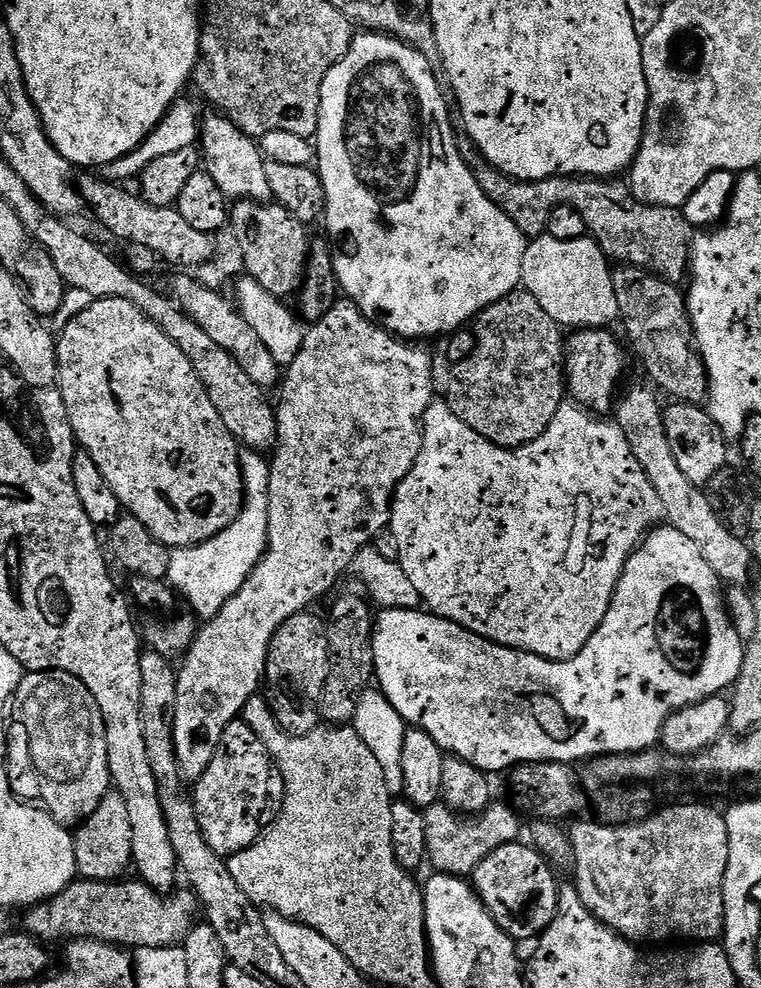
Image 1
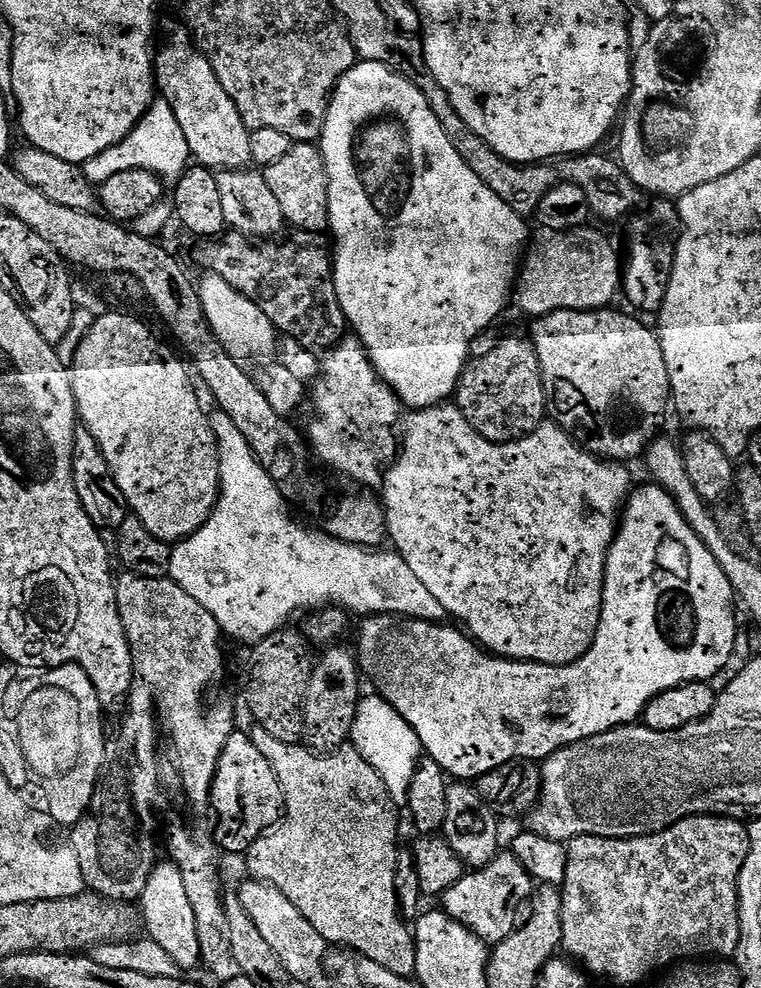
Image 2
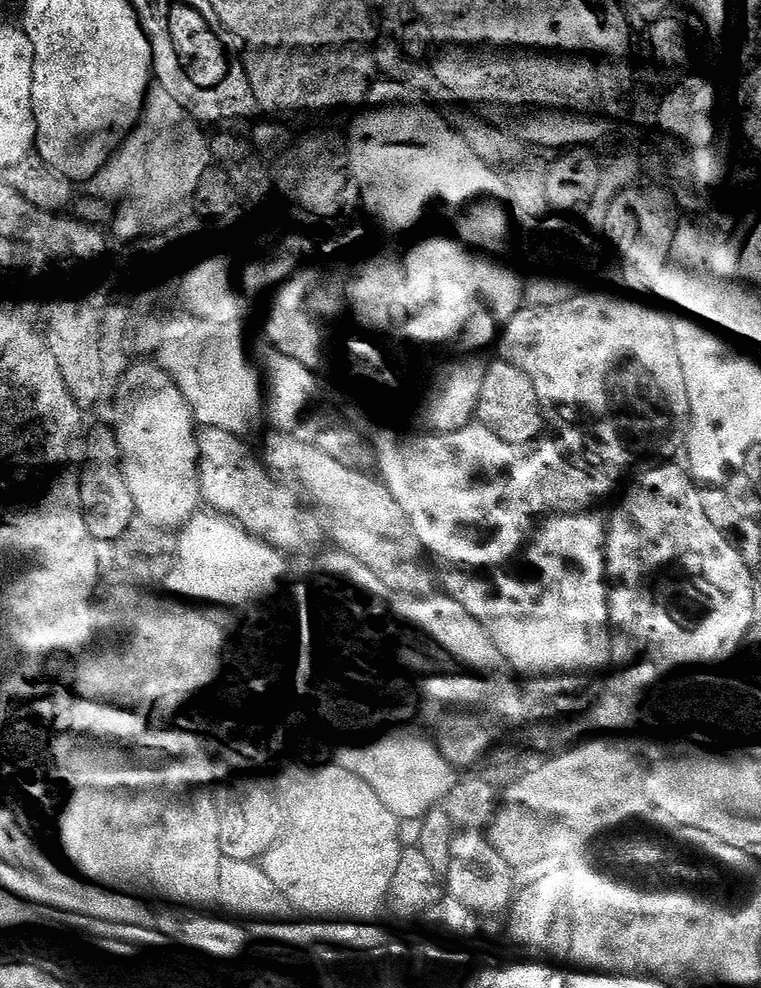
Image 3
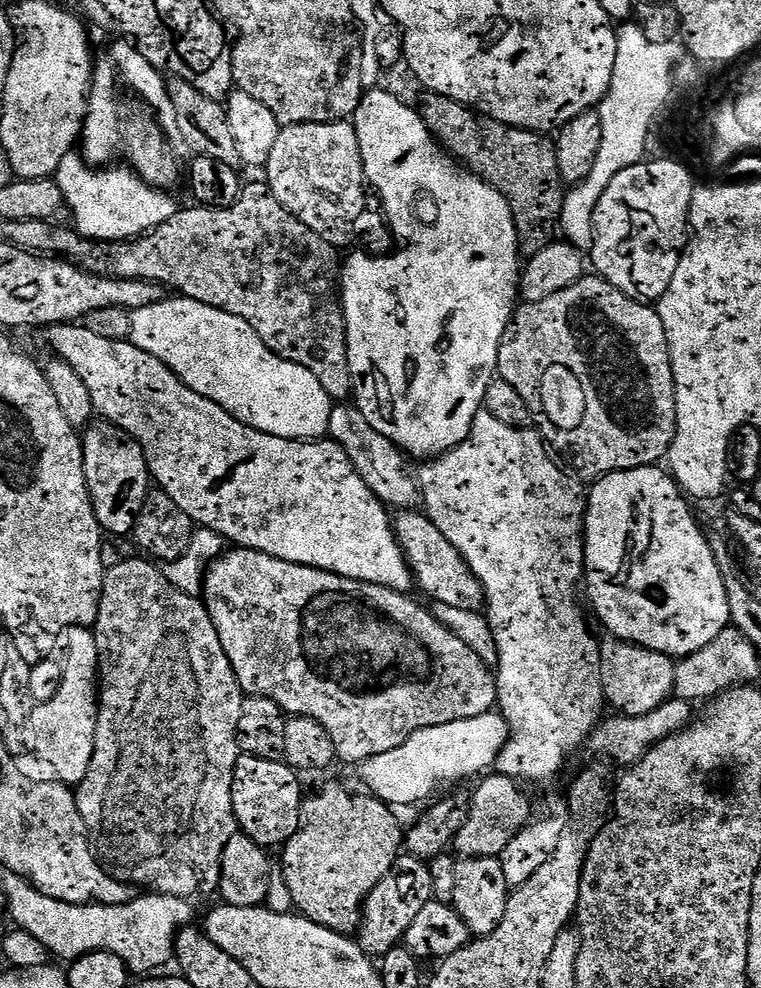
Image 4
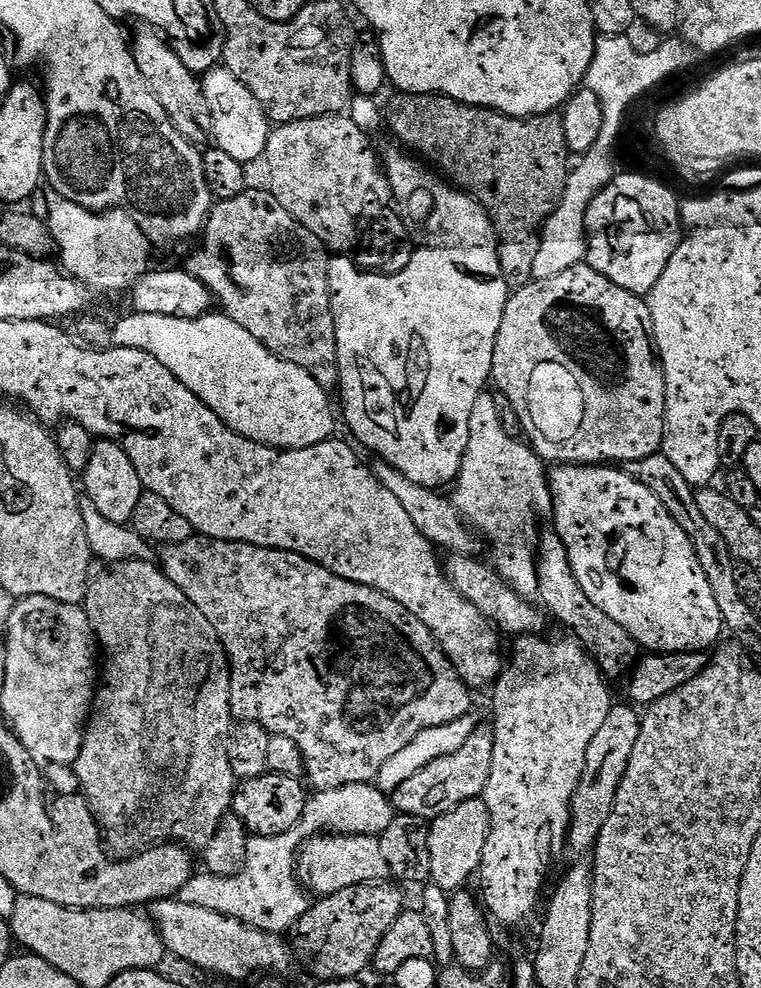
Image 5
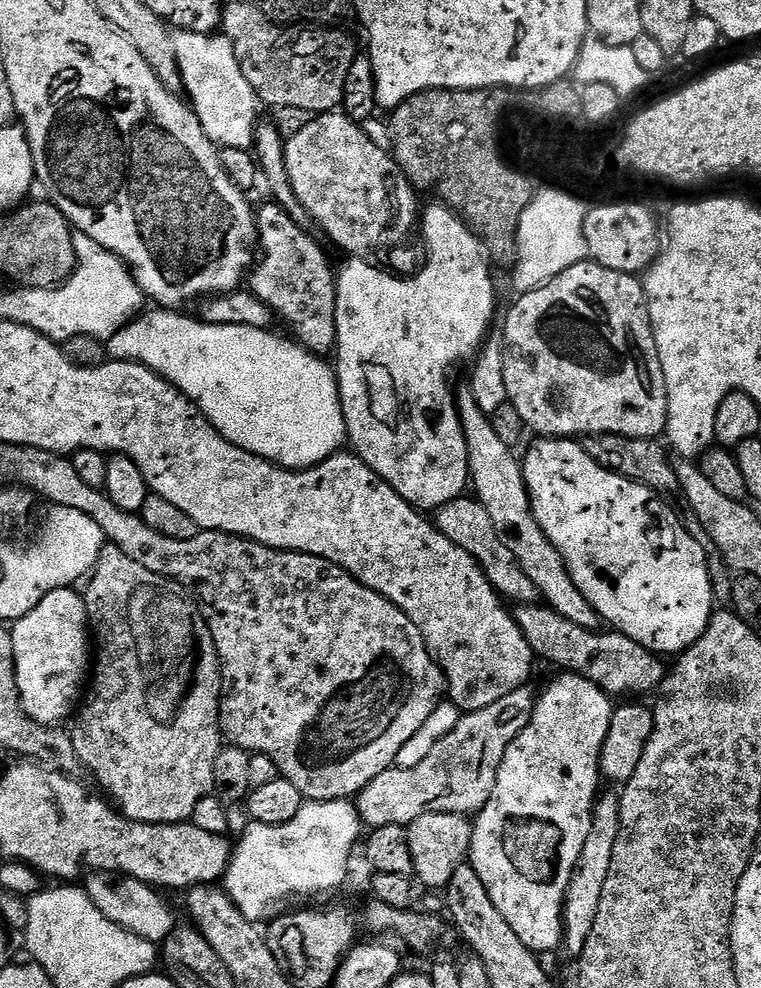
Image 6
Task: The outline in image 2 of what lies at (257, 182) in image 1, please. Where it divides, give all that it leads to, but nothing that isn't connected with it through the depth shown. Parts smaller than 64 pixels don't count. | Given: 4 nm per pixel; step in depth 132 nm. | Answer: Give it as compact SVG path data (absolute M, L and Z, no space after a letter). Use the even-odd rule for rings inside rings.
M187 27L172 32L168 45L159 49L154 60L154 80L162 91L162 98L170 102L178 122L186 134L186 142L192 151L191 159L197 165L213 170L244 170L253 163L251 144L253 133L242 122L238 106L222 90L218 74Z

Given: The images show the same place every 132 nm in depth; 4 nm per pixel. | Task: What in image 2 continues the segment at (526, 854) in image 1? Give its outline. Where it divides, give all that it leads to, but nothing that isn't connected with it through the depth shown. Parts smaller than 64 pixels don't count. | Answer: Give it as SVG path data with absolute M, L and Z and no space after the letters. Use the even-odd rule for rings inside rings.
M497 854L484 868L465 871L464 876L450 890L446 890L442 897L442 911L454 922L466 926L479 940L495 946L503 942L509 934L515 932L518 927L516 920L516 911L519 910L520 904L527 905L534 895L534 879L527 872L526 867L522 866L518 858L511 854Z

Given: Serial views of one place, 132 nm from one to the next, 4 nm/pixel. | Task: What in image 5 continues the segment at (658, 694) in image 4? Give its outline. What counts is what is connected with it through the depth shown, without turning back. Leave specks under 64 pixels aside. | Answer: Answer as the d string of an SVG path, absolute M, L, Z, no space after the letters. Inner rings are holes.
M544 530L540 534L540 546L536 558L536 578L538 588L544 591L550 607L556 616L565 624L567 631L575 636L609 681L615 682L619 676L627 677L636 667L642 656L640 643L626 630L626 626L618 626L610 614L598 610L594 602L586 596L586 590L576 581L574 570L570 566L570 554L564 545L564 539L554 530Z

